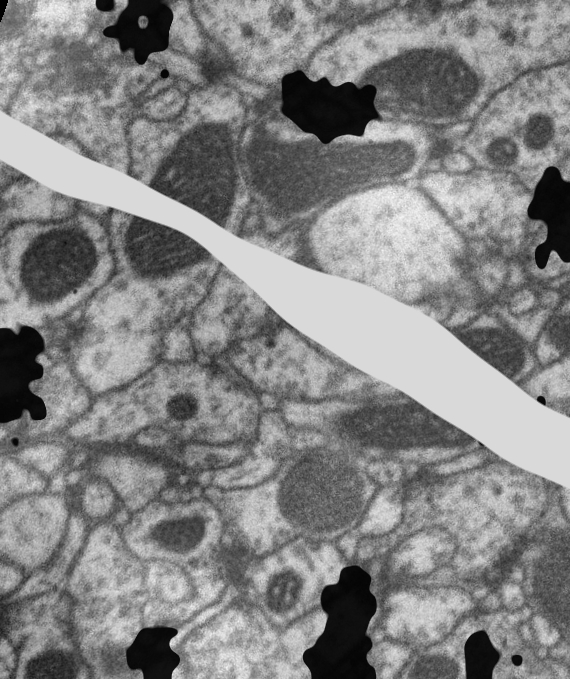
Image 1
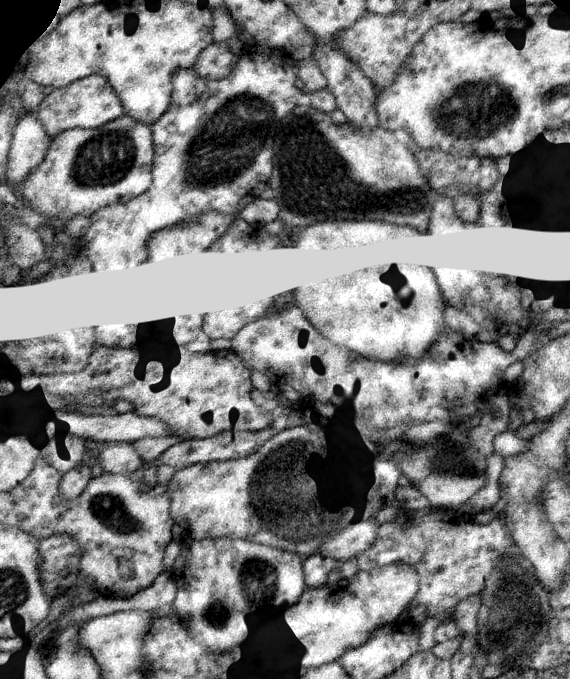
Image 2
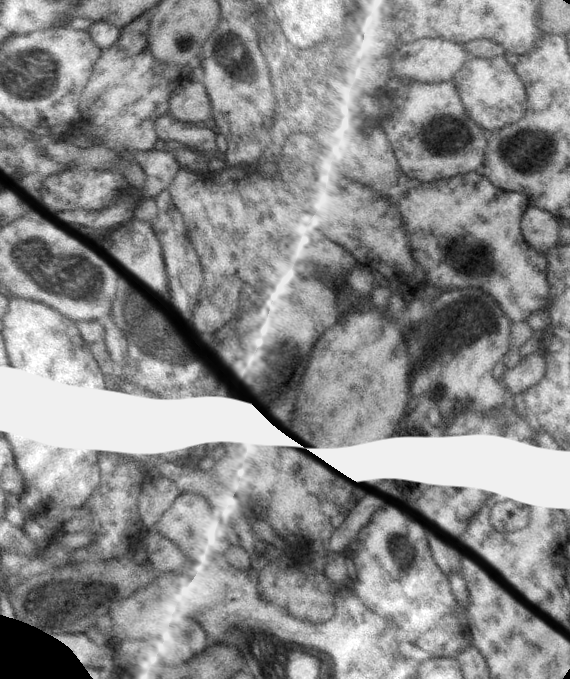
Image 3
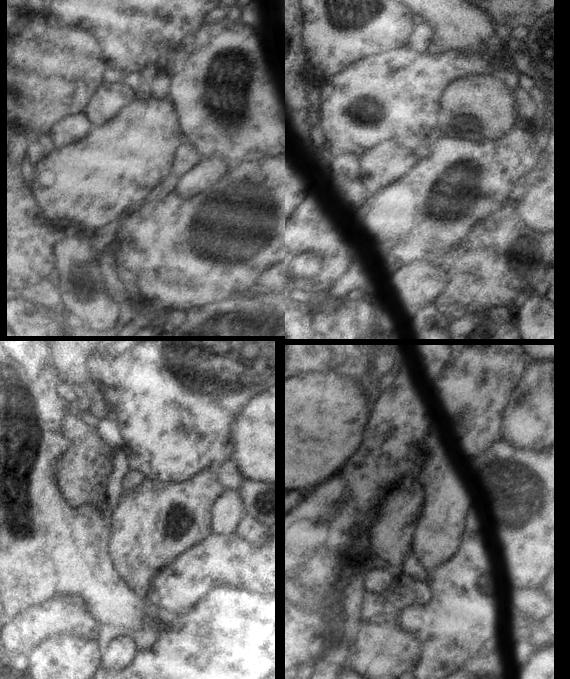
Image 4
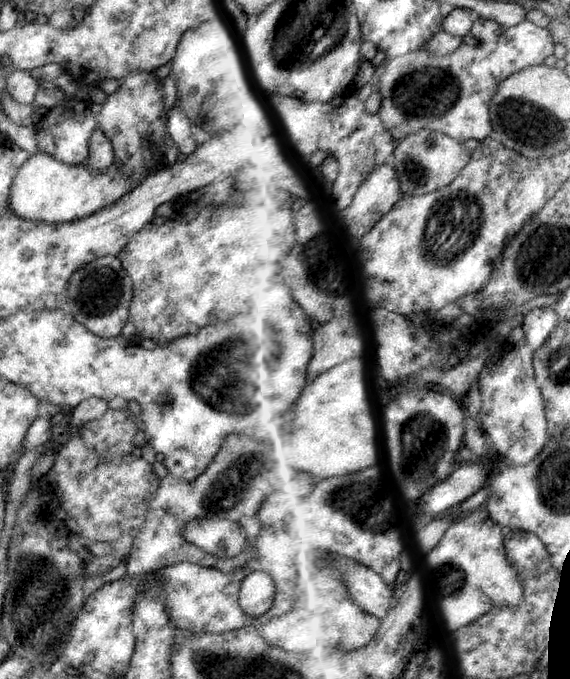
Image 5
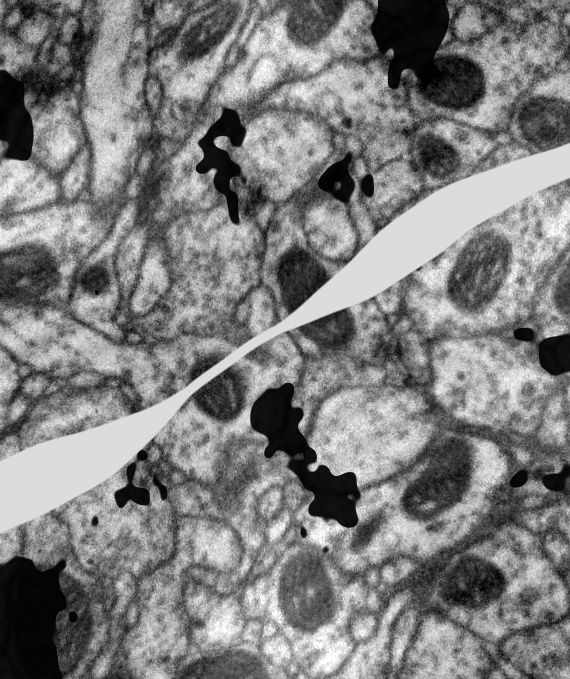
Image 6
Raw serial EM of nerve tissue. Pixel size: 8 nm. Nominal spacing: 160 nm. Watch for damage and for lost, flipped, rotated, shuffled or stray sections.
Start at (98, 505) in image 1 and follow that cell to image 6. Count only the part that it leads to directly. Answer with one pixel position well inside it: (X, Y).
(446, 151)

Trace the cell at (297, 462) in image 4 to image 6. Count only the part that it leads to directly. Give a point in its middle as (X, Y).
(367, 434)

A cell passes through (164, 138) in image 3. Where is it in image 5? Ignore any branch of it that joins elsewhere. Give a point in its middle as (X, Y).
(379, 193)

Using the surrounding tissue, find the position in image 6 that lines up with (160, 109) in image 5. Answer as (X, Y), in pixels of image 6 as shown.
(134, 90)

